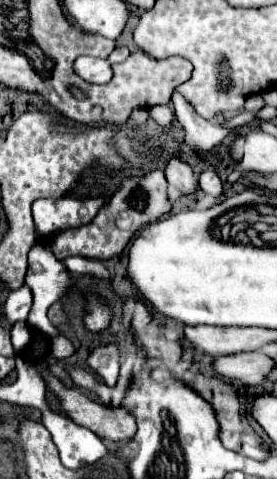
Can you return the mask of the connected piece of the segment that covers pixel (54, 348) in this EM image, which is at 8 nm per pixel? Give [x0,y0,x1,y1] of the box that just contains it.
[50,335,74,359]

